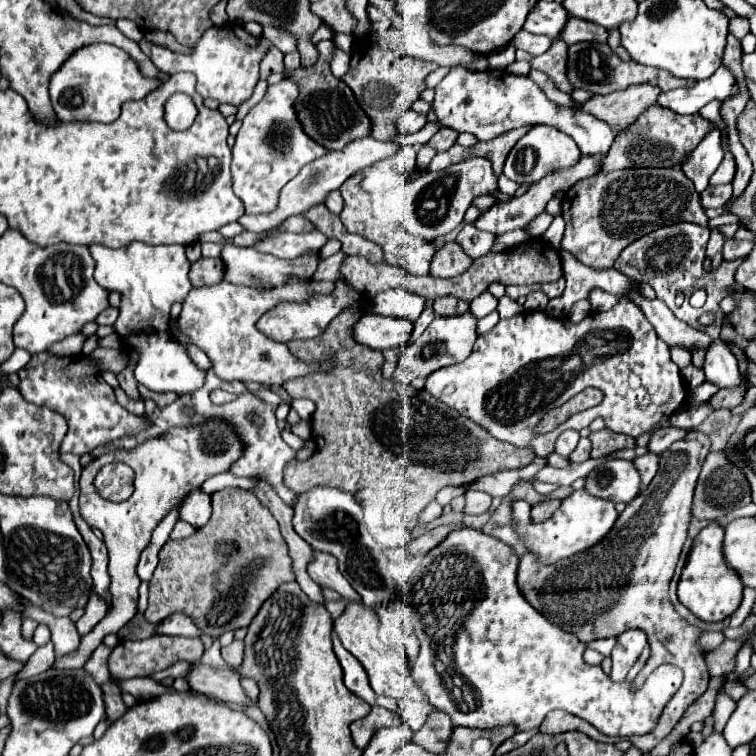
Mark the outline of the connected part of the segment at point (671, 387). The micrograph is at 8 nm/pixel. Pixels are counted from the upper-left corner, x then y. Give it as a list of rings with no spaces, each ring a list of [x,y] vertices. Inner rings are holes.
[[[620,297],[614,309],[586,315],[580,323],[572,323],[568,317],[550,317],[546,311],[500,319],[494,329],[476,339],[474,351],[466,361],[430,373],[430,377],[426,377],[424,389],[430,391],[430,395],[438,401],[454,407],[460,415],[466,415],[478,425],[482,425],[492,437],[500,441],[510,441],[518,447],[534,447],[538,457],[546,457],[554,451],[554,443],[560,433],[564,433],[566,429],[580,431],[588,427],[596,417],[602,417],[610,431],[626,433],[632,437],[642,435],[654,425],[668,427],[670,417],[678,413],[688,395],[688,389],[684,387],[684,381],[680,377],[680,369],[670,359],[668,345],[658,339],[654,327],[646,321],[642,309],[638,309],[638,305],[626,297]],[[632,373],[638,377],[636,381],[632,379]],[[586,387],[600,387],[604,391],[604,401],[598,407],[582,411],[580,415],[572,415],[568,423],[556,427],[550,433],[544,433],[540,437],[532,435],[534,425],[550,409],[564,405],[572,395],[580,393]]]

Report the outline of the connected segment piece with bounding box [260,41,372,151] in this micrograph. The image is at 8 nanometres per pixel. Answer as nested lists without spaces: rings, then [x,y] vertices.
[[[320,41],[318,43],[318,61],[314,67],[300,67],[296,71],[288,71],[284,67],[284,54],[276,47],[268,49],[268,55],[260,63],[260,78],[266,80],[272,72],[280,72],[286,77],[292,77],[300,85],[300,97],[296,103],[298,119],[304,125],[304,131],[314,137],[320,145],[326,149],[344,149],[346,143],[368,137],[372,129],[370,117],[366,117],[366,111],[358,105],[354,93],[350,89],[338,89],[340,79],[336,79],[330,73],[330,59],[332,59],[332,43],[330,41]]]

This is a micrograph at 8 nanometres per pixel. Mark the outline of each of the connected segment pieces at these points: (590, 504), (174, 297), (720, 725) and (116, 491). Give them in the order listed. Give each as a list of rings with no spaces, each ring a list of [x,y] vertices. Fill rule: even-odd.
[[[584,489],[574,491],[570,497],[566,497],[562,501],[562,505],[558,507],[558,513],[554,513],[548,521],[534,523],[530,517],[530,509],[532,507],[526,501],[514,499],[510,503],[512,527],[520,535],[520,539],[524,541],[526,549],[530,553],[534,553],[538,557],[538,561],[542,561],[542,565],[556,563],[560,559],[574,555],[574,553],[582,553],[582,551],[592,549],[594,545],[598,545],[598,541],[602,541],[602,537],[606,537],[606,533],[610,533],[610,529],[614,527],[614,521],[618,519],[618,511],[614,509],[612,501],[592,497]]]
[[[134,241],[122,249],[110,249],[104,245],[90,245],[90,253],[96,261],[94,279],[108,291],[120,291],[120,317],[114,323],[122,344],[140,353],[136,365],[138,383],[146,385],[150,391],[172,391],[176,395],[190,395],[204,385],[206,371],[200,371],[188,357],[186,347],[176,343],[170,335],[170,307],[176,301],[184,301],[192,289],[188,271],[190,261],[186,257],[186,247],[182,245],[146,245]]]
[[[718,695],[718,699],[716,699],[716,709],[714,709],[714,731],[716,731],[716,733],[722,733],[722,729],[724,729],[726,721],[728,721],[728,717],[730,717],[732,711],[734,711],[734,705],[736,705],[736,703],[734,703],[730,697]]]
[[[124,463],[105,465],[95,477],[94,485],[104,499],[126,501],[134,491],[134,471]]]

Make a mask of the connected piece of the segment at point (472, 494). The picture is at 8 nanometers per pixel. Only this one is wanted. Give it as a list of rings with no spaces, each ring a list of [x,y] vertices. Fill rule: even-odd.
[[[468,489],[464,493],[464,497],[466,497],[464,513],[468,513],[468,515],[482,515],[482,513],[486,513],[488,507],[490,507],[490,501],[492,501],[492,497],[488,493],[476,491],[476,489]]]

